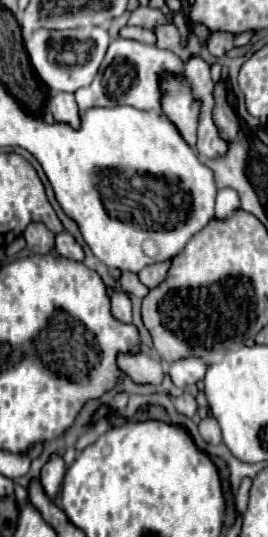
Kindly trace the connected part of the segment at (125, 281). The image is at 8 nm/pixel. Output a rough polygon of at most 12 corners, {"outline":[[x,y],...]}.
{"outline":[[124,271],[118,283],[140,299],[150,291],[136,273]]}

